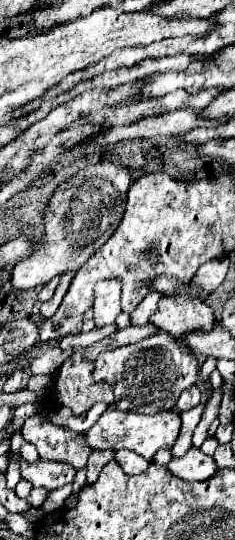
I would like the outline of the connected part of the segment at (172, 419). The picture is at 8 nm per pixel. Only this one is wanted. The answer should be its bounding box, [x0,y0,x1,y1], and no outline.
[86,408,180,460]

